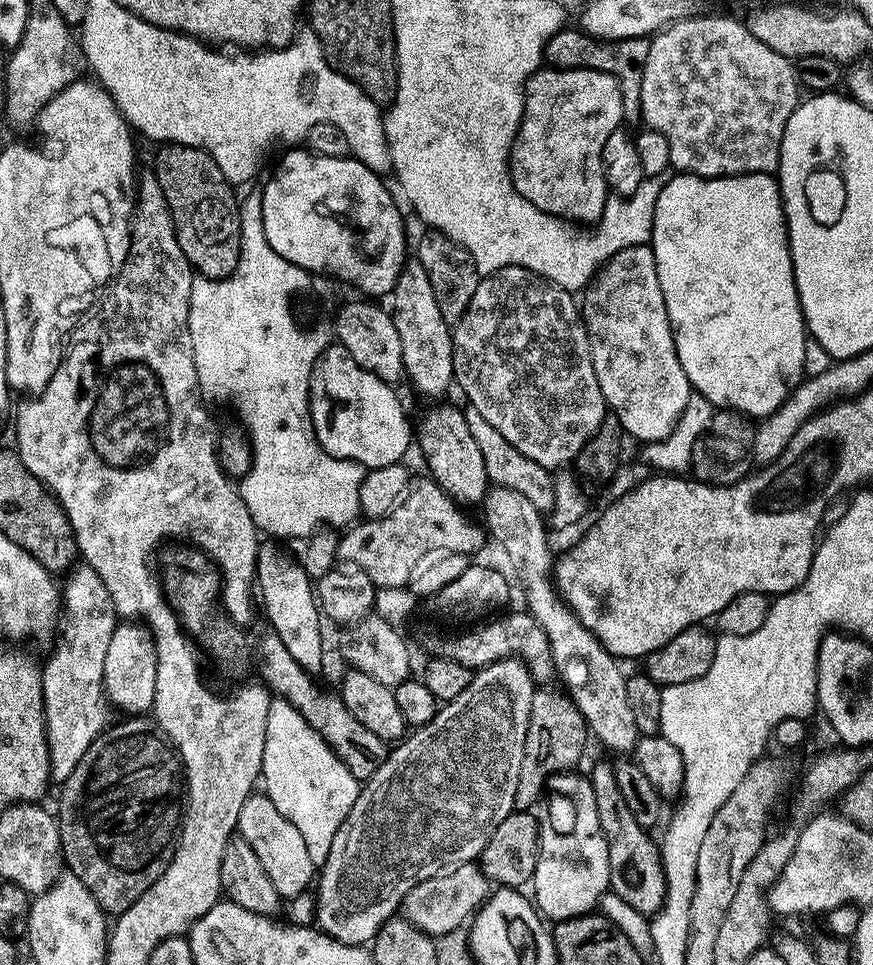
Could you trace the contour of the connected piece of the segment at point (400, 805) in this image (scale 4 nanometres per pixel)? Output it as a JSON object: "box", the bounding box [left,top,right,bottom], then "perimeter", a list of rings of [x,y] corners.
{"box":[314,658,537,945],"perimeter":[[[509,658],[488,664],[473,675],[470,686],[466,686],[466,690],[462,690],[462,694],[458,694],[458,698],[437,707],[436,717],[431,722],[415,729],[411,733],[412,737],[409,735],[407,738],[401,739],[389,751],[388,757],[382,762],[382,766],[378,766],[378,770],[374,770],[374,774],[369,780],[363,781],[350,814],[346,814],[346,822],[342,822],[338,834],[334,834],[334,842],[330,846],[330,854],[326,854],[326,862],[319,865],[314,893],[316,896],[315,923],[321,932],[326,933],[327,936],[333,936],[335,940],[343,944],[367,945],[375,940],[380,927],[391,916],[397,915],[401,911],[406,894],[410,894],[410,890],[415,884],[426,882],[430,878],[439,876],[441,872],[447,869],[457,868],[460,864],[479,861],[486,842],[490,842],[490,834],[494,834],[494,830],[498,830],[498,826],[502,826],[505,818],[516,808],[518,774],[522,770],[524,751],[526,750],[530,706],[532,705],[532,695],[537,690],[537,685],[528,672],[528,665],[523,664],[521,660]]]}

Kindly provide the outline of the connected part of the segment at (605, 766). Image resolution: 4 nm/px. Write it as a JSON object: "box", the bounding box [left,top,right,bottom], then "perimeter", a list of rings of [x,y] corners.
{"box":[590,759,666,918],"perimeter":[[[611,759],[598,761],[590,771],[590,779],[598,806],[598,818],[608,847],[608,883],[611,891],[616,892],[618,898],[630,902],[634,910],[651,918],[659,912],[666,898],[666,878],[664,864],[660,860],[660,844],[652,841],[653,833],[644,827],[641,817],[634,815],[630,806],[626,806],[626,798],[622,798],[622,790],[618,788],[616,769]]]}

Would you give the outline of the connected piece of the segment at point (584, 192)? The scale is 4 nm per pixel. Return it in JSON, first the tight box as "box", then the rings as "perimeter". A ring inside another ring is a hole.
{"box":[510,66,625,226],"perimeter":[[[544,66],[541,67],[540,71],[535,72],[528,83],[524,85],[524,117],[520,123],[516,141],[512,143],[512,155],[510,157],[512,181],[518,190],[518,194],[522,194],[522,198],[526,198],[531,204],[538,206],[538,210],[542,210],[551,216],[558,216],[562,220],[575,222],[580,226],[595,224],[600,219],[610,195],[608,180],[604,177],[604,147],[606,146],[606,138],[610,138],[610,134],[621,127],[620,119],[624,116],[623,95],[625,96],[625,93],[622,91],[619,82],[610,74],[598,70],[575,66]]]}

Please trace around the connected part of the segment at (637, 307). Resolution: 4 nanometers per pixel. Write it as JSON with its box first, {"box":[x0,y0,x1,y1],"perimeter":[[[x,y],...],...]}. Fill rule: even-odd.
{"box":[582,244,694,444],"perimeter":[[[648,244],[626,246],[626,250],[618,250],[618,254],[609,258],[582,293],[582,315],[590,342],[590,358],[594,362],[594,378],[598,378],[607,411],[618,418],[631,439],[633,436],[644,444],[666,439],[686,410],[694,389],[682,370],[682,362],[678,362],[662,286],[658,286],[656,259]]]}

